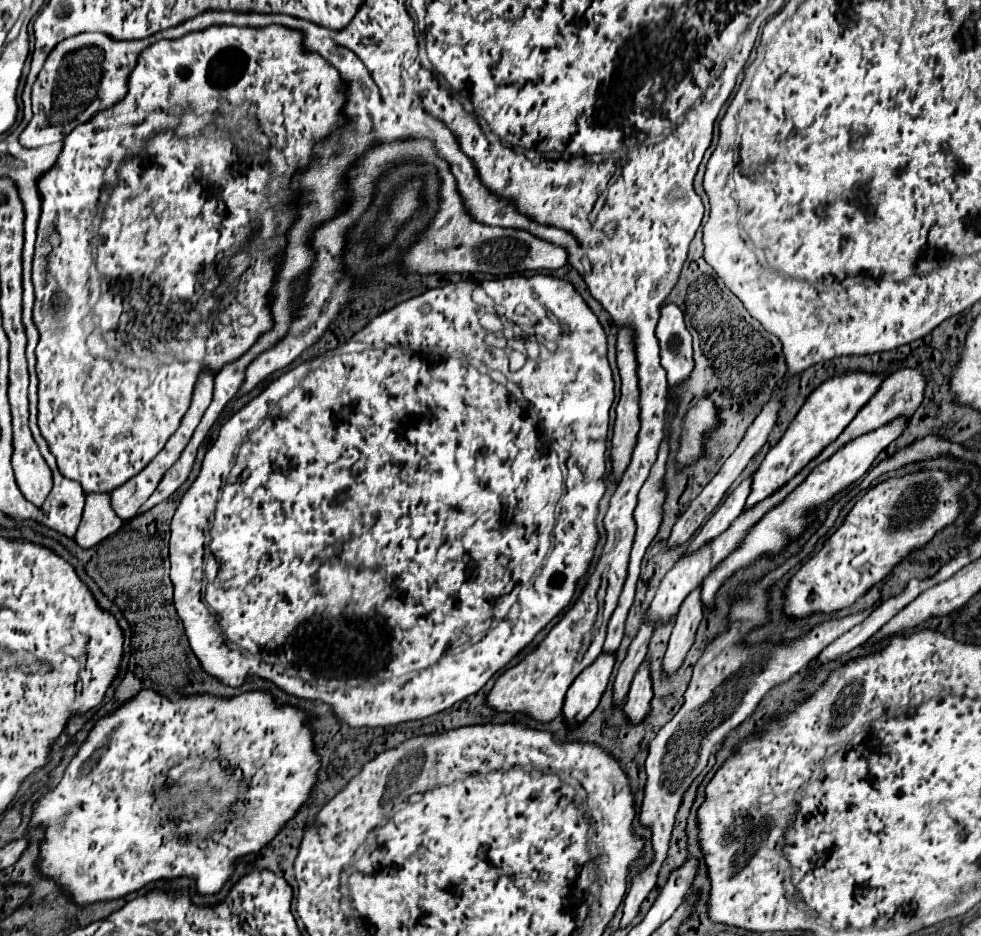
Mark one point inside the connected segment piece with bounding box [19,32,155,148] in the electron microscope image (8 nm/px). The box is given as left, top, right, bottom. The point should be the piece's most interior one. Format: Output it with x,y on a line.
66,93

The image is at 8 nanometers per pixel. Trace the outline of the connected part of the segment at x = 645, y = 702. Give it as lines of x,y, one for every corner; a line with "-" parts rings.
643,662
631,682
631,690
627,694
623,712
631,726
639,726
651,712
651,678
649,678
649,664

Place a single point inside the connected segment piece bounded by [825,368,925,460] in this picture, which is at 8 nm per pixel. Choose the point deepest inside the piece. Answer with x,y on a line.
901,393

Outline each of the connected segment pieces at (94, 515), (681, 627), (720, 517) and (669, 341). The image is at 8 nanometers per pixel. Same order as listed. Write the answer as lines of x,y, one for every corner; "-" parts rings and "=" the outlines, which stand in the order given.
93,494
93,496
95,504
89,504
85,500
81,522
74,536
75,542
81,548
97,546
101,540
109,538
123,526
123,522
111,510
109,494
=
697,588
695,592
691,592
685,598
685,602
683,602
683,606
675,618
669,648
667,648
665,658
663,658
663,674
667,674
667,676
675,674
681,668
689,648
695,642
695,632
703,620
703,608
701,608
701,600
699,600
699,592
701,592
701,588
=
751,478
741,482
741,486
737,486
737,490
719,504
715,514
703,524
703,528
691,540
687,552
697,552
699,548
703,548
703,544
707,544
707,540
715,540
715,536
719,536
719,532
725,532
731,526
735,516
739,516
739,512
743,510
743,504
749,496
749,484
751,484
=
665,304
661,308
657,338
661,344
661,366
667,370
669,386
675,386
693,370
691,334
683,322
683,312
677,304

